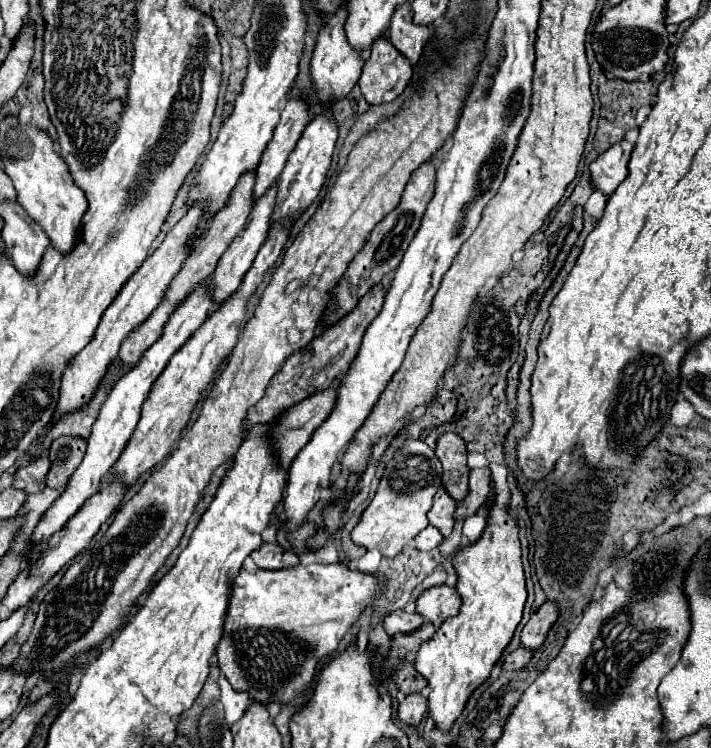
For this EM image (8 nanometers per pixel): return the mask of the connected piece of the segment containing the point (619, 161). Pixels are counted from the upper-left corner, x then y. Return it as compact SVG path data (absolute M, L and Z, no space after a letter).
M622 140L618 144L610 146L604 154L600 154L590 164L590 174L592 174L594 190L600 190L606 196L612 196L614 190L628 176L630 154L632 154L632 144L628 140Z

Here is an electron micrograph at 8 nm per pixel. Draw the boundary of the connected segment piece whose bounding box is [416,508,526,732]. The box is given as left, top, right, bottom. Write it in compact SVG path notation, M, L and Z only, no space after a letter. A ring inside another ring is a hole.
M504 508L490 510L488 526L482 538L454 556L454 568L458 572L456 590L462 596L460 614L448 618L436 630L432 640L422 644L416 656L416 670L432 688L428 696L428 716L442 732L450 732L456 718L464 712L472 692L488 680L494 664L500 660L522 620L522 608L526 604L526 578L518 526Z

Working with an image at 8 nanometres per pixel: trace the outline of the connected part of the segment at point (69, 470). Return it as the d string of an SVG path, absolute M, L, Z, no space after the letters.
M62 436L56 438L50 446L52 468L48 472L48 486L60 488L66 486L74 470L80 466L86 452L86 440L80 436Z

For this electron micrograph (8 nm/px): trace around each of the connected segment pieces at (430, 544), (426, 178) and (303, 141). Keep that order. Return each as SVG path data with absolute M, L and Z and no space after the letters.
M428 526L426 530L422 530L422 532L414 538L414 546L416 546L418 550L434 550L442 540L444 540L444 536L438 532L438 528Z
M436 158L424 162L410 178L410 182L406 184L406 190L402 194L402 200L398 204L398 208L394 208L380 224L378 228L374 228L374 232L370 234L370 240L364 244L364 248L354 256L354 260L350 262L346 274L342 276L340 284L332 290L334 296L338 296L338 312L334 312L334 316L330 316L328 324L338 322L342 316L346 316L346 312L350 312L358 300L374 286L378 284L386 274L394 272L406 252L406 248L410 246L412 238L416 236L420 222L424 218L424 212L434 196L436 190Z
M318 114L302 132L302 138L298 140L294 152L290 154L282 174L280 174L280 182L278 182L278 196L276 196L276 212L272 216L272 220L276 222L278 218L296 214L306 210L312 200L318 196L320 188L326 182L326 174L332 166L332 154L334 154L334 146L338 140L338 124L332 116L326 114Z

